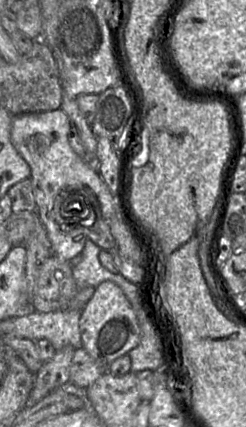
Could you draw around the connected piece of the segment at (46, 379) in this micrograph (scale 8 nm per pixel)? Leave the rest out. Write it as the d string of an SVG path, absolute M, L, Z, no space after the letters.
M64 346L56 350L55 355L44 362L34 374L34 386L29 395L27 406L32 407L48 394L69 381L69 372L75 348Z

